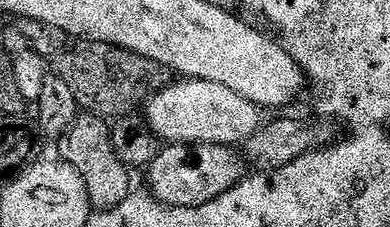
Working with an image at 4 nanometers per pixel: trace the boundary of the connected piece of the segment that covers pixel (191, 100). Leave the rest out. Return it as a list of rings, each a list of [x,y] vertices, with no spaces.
[[[191,78],[176,82],[150,98],[143,110],[149,127],[162,143],[237,148],[261,129],[262,111],[251,100],[239,96],[239,92],[211,80]]]

